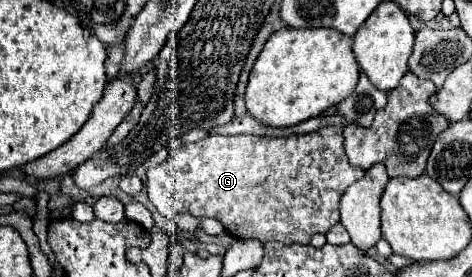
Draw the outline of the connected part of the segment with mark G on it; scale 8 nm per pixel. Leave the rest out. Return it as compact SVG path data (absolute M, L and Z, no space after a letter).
M325 126L319 128L317 132L311 134L301 134L301 136L289 136L289 138L271 138L271 136L207 136L205 140L193 142L193 144L181 144L173 150L169 150L167 158L159 164L147 170L147 192L149 192L149 200L151 204L169 220L173 220L177 214L191 214L191 216L209 216L209 218L217 218L225 230L233 236L233 238L255 238L261 242L269 242L269 240L279 240L281 244L309 244L311 236L315 232L325 234L331 226L339 224L339 200L343 196L343 192L357 182L363 176L363 170L353 168L345 156L345 146L343 146L343 126Z

